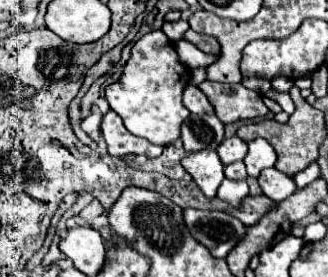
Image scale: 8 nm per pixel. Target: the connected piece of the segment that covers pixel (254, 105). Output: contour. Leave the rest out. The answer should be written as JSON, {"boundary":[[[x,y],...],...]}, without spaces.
{"boundary":[[[204,80],[202,84],[198,84],[198,88],[206,94],[210,104],[214,106],[216,116],[224,124],[262,118],[268,114],[262,96],[254,90],[248,90],[242,84],[222,84],[222,82]]]}

